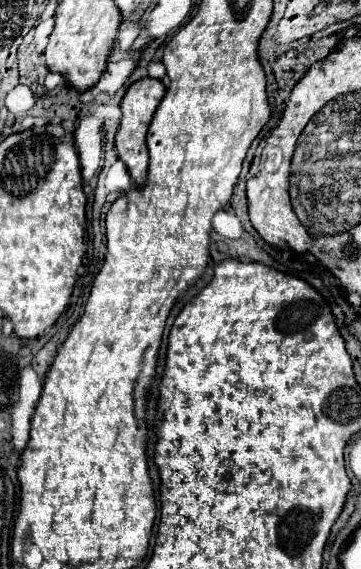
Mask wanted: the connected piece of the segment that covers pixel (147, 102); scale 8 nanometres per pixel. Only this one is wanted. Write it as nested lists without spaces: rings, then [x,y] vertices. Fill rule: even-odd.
[[[144,78],[144,80],[138,80],[134,82],[126,96],[122,98],[122,120],[120,120],[120,130],[116,134],[116,150],[118,150],[118,156],[120,160],[126,164],[128,172],[130,172],[130,178],[132,178],[132,184],[134,186],[144,186],[146,184],[146,176],[148,176],[148,148],[146,148],[146,132],[148,132],[148,126],[150,126],[150,120],[158,108],[158,104],[162,102],[162,96],[166,94],[166,86],[162,84],[162,80],[156,80],[156,78]]]

